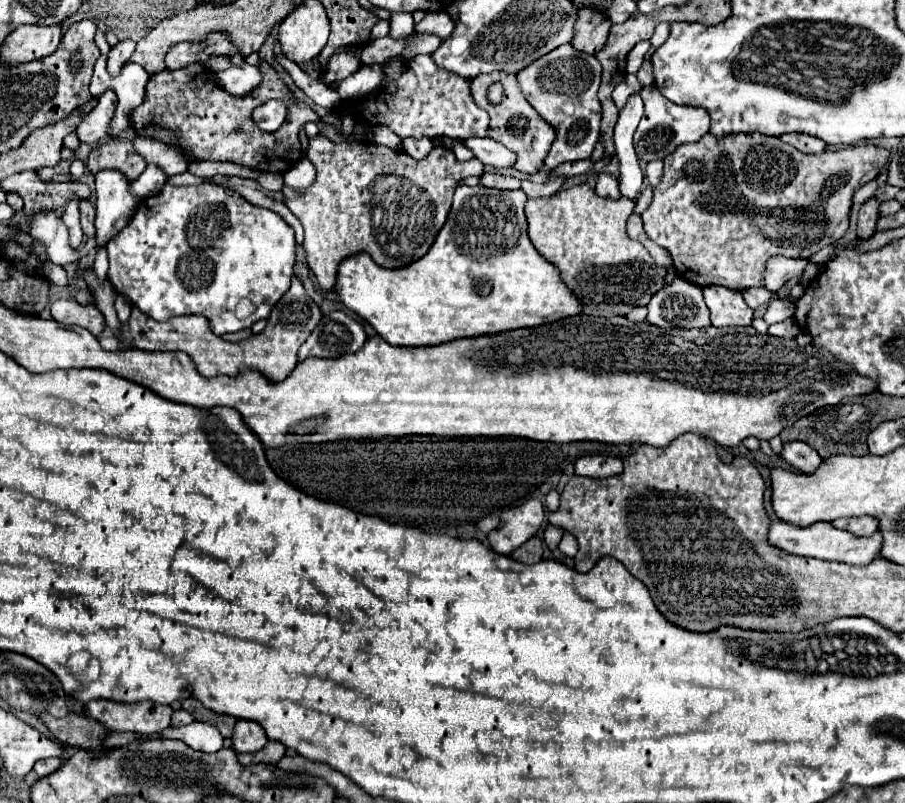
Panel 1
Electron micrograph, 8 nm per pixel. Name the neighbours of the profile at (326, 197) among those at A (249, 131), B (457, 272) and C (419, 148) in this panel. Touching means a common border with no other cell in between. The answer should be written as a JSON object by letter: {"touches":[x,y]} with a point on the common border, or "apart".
{"A":{"touches":[331,138]},"B":{"touches":[400,267]},"C":{"touches":[415,158]}}

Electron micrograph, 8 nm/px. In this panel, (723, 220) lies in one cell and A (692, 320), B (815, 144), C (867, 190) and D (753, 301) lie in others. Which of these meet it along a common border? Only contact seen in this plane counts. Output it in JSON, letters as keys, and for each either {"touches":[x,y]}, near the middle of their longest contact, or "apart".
{"A":{"touches":[689,280]},"B":{"touches":[801,150]},"C":{"touches":[859,188]},"D":{"touches":[751,287]}}

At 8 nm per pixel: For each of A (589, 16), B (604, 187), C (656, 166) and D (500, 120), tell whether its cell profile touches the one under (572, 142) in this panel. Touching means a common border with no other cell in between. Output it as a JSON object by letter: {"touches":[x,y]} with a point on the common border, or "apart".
{"A":{"touches":[580,50]},"B":"apart","C":"apart","D":{"touches":[538,114]}}

